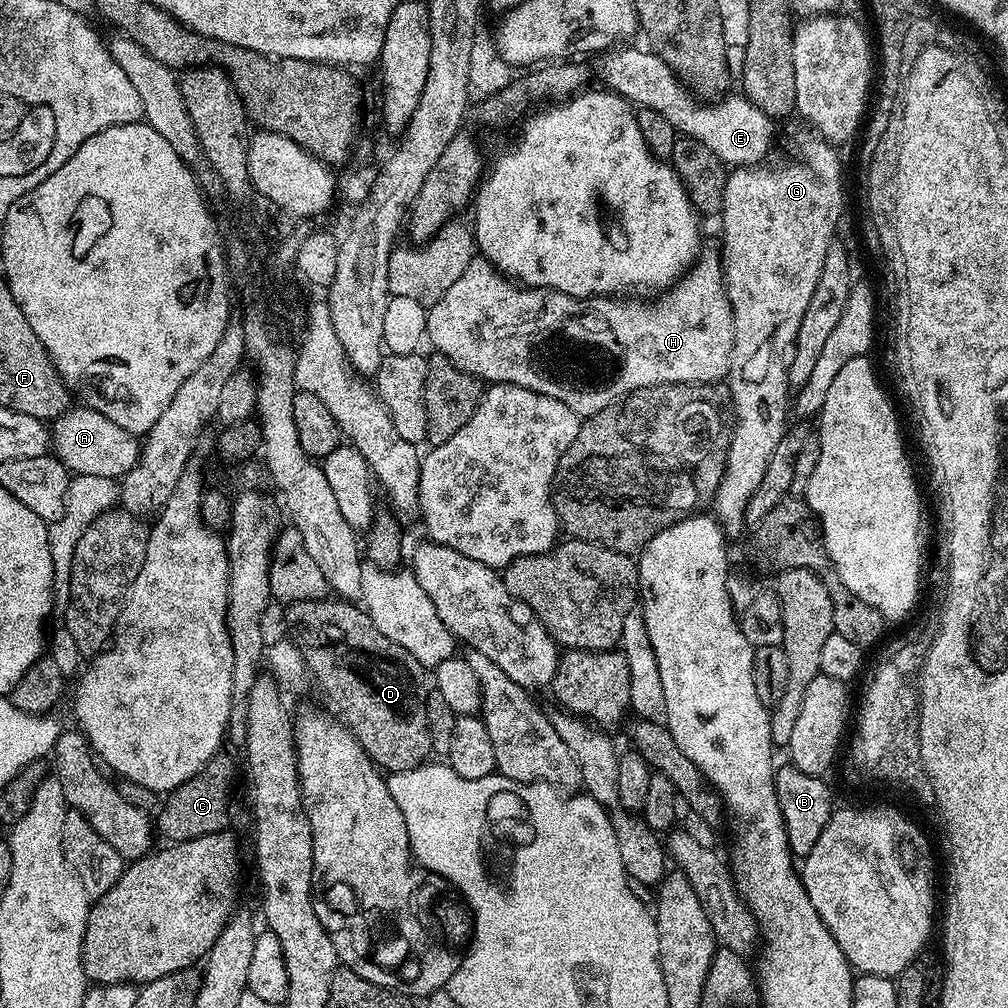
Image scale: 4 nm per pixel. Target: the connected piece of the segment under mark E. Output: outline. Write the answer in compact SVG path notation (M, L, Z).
M624 46L612 50L603 57L600 64L600 80L605 89L617 92L629 104L639 108L649 108L666 118L681 137L697 139L709 150L714 150L725 165L751 167L759 165L768 152L772 140L773 121L758 106L754 106L743 94L728 96L717 104L699 104L666 62L662 62L655 52Z

